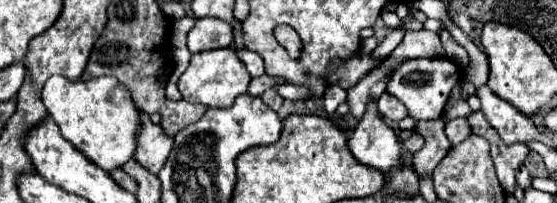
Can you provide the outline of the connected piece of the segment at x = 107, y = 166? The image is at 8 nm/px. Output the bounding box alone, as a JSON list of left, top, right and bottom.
[42,75,140,171]

